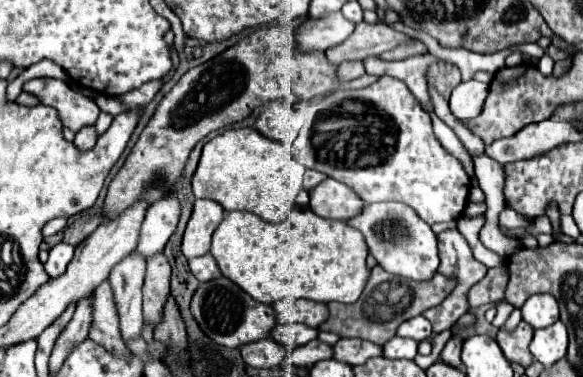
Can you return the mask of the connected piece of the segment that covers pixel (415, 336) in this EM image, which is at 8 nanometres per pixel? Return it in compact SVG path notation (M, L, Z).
M416 316L416 318L412 318L412 320L406 320L406 322L402 322L400 328L398 328L398 336L412 338L412 340L416 340L416 342L426 340L430 334L432 334L432 324L430 324L424 316Z

